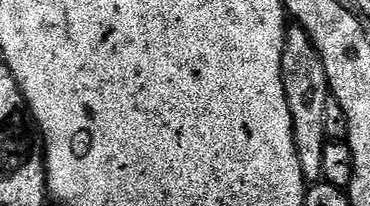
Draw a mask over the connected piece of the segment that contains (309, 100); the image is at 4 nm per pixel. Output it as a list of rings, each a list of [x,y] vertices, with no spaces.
[[[299,27],[288,30],[288,38],[282,51],[282,87],[286,87],[286,99],[290,107],[290,119],[294,127],[294,147],[298,151],[298,163],[302,163],[305,182],[316,183],[322,178],[322,151],[328,145],[325,122],[325,104],[330,96],[326,67],[310,43],[310,35]]]

